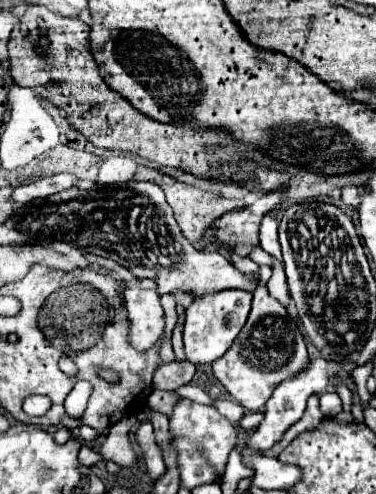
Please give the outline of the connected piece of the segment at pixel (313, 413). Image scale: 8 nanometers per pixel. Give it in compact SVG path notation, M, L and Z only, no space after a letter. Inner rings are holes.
M312 395L312 397L308 399L308 407L306 407L304 415L302 415L302 417L284 433L282 441L276 443L276 445L274 445L270 451L266 451L264 455L274 455L274 457L276 457L276 455L290 443L290 439L294 439L296 435L300 435L300 433L304 433L304 431L316 429L324 419L326 419L326 417L322 415L322 411L320 411L320 407L318 407L318 397Z

